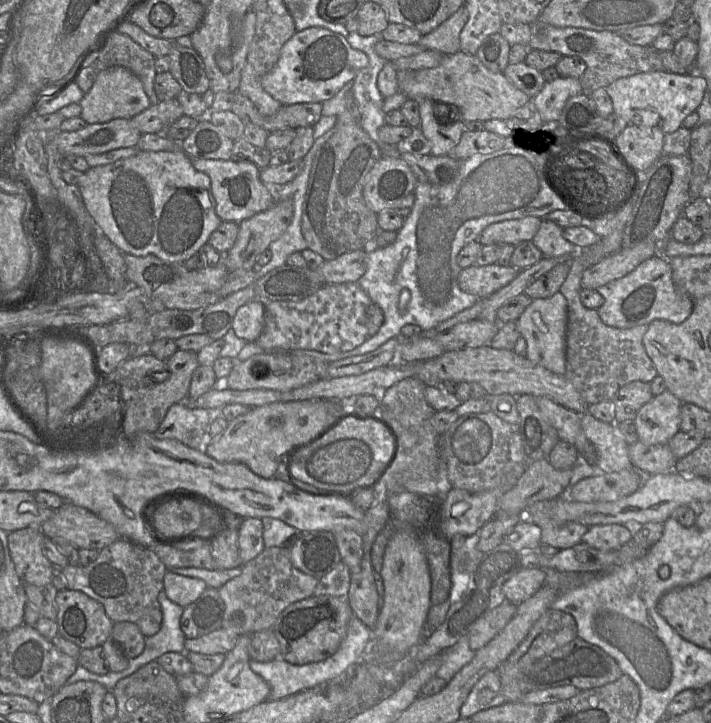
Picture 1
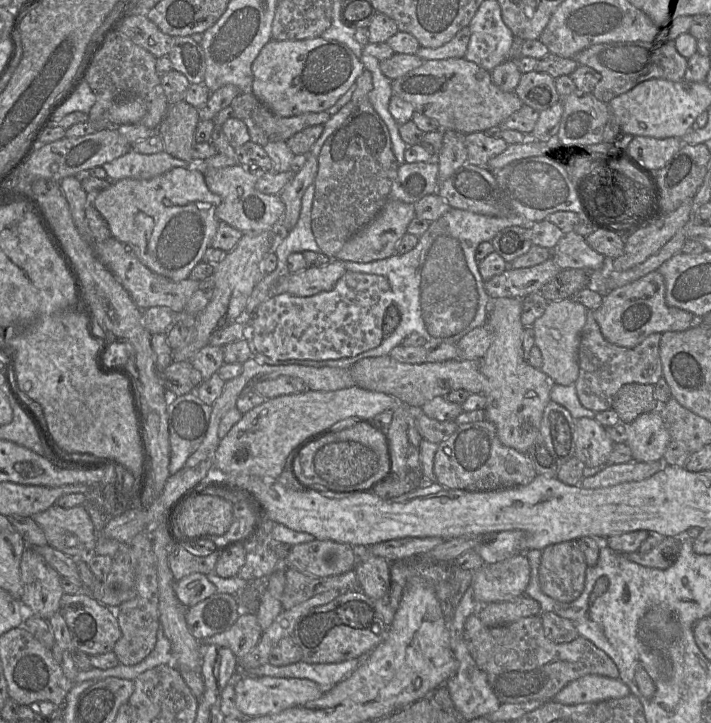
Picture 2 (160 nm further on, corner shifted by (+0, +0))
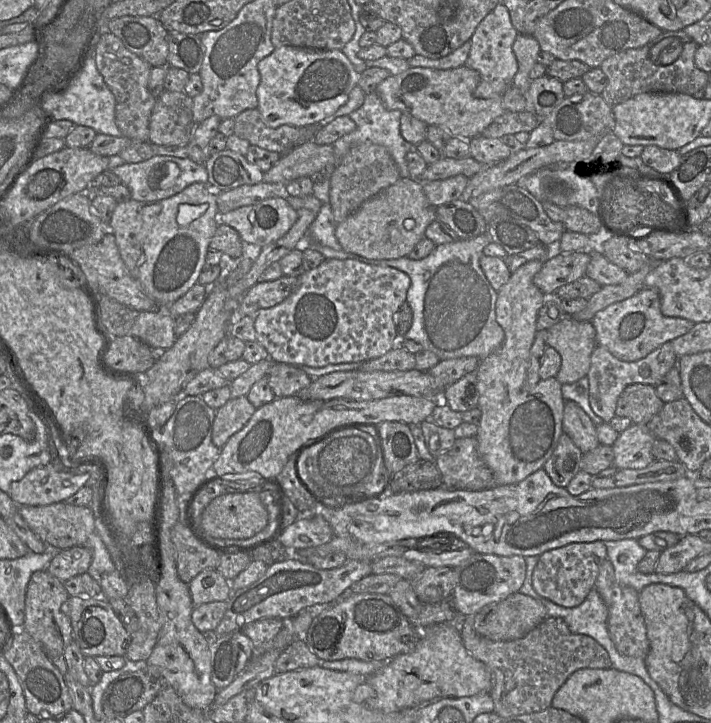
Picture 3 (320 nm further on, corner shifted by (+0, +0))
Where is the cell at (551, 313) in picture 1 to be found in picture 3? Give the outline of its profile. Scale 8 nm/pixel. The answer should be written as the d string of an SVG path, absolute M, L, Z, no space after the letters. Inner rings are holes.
M565 316L560 322L546 330L546 344L558 351L562 362L556 379L561 384L575 383L587 376L591 355L596 347L596 330L590 321L578 321L572 316Z

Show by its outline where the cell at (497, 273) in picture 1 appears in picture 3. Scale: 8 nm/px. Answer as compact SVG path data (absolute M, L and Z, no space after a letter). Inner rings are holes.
M589 251L552 252L540 271L534 276L533 283L546 296L554 296L556 290L561 286L586 276L589 261Z

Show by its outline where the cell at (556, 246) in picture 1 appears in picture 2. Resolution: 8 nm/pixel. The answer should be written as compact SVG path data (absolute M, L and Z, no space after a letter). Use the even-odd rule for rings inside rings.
M573 230L566 231L557 245L551 250L551 257L562 269L582 269L589 272L603 269L608 260L593 250L585 240Z

